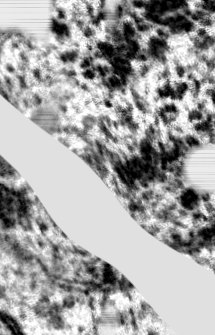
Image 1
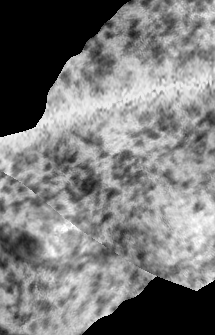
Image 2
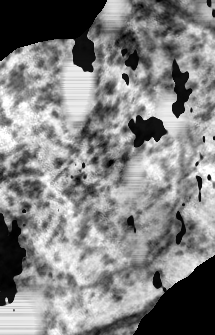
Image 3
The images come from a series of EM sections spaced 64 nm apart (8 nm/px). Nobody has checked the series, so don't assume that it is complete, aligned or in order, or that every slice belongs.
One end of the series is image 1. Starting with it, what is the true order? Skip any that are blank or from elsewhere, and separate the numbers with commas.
1, 2, 3

